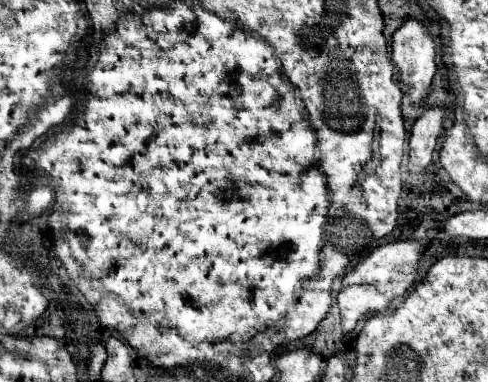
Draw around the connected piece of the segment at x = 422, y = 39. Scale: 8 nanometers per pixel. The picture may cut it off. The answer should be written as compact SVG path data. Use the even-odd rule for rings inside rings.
M408 17L402 23L402 27L392 35L392 61L398 65L400 79L408 87L408 93L414 103L420 103L428 95L428 87L436 73L434 57L436 57L436 43L434 43L434 37L432 37L426 21Z

